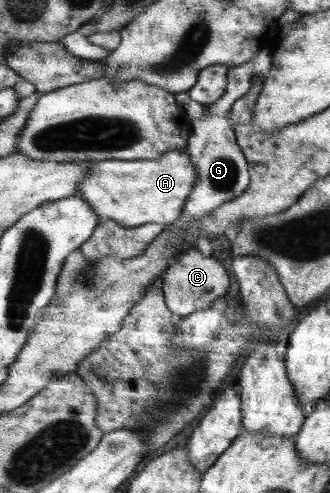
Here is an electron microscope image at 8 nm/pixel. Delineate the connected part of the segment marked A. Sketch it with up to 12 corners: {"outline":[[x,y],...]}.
{"outline":[[184,149],[94,161],[74,195],[100,220],[170,225],[198,182]]}

